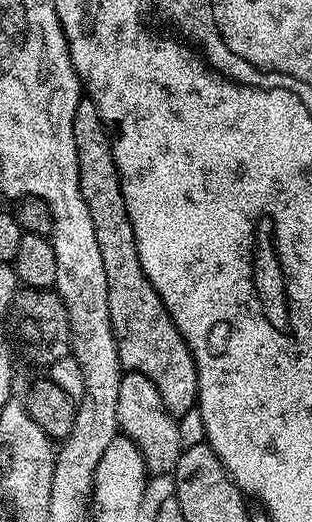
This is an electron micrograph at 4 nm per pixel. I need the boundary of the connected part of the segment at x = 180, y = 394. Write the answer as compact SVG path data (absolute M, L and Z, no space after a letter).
M83 97L76 108L76 116L72 116L72 136L76 139L80 192L84 196L84 204L88 204L88 212L92 212L92 228L96 228L96 244L100 244L100 252L104 260L104 276L108 276L108 312L114 340L118 345L118 359L123 371L148 376L148 380L156 384L156 392L160 392L160 400L164 400L164 408L169 414L181 416L195 409L198 401L198 373L194 357L184 336L176 328L172 316L164 308L162 297L158 295L156 288L152 288L152 284L140 268L140 260L136 252L136 236L132 232L132 220L128 220L128 212L124 204L114 149L110 143L110 131L102 123L96 104L88 97Z

